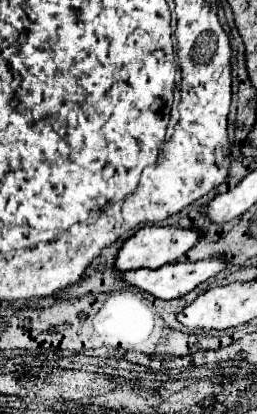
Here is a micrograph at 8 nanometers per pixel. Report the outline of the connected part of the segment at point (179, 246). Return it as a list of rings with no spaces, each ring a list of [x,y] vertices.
[[[143,226],[137,230],[131,238],[123,242],[115,256],[115,268],[117,270],[137,270],[137,268],[159,268],[163,264],[175,262],[179,256],[183,256],[195,242],[199,240],[199,234],[195,230],[179,228],[179,226]]]

